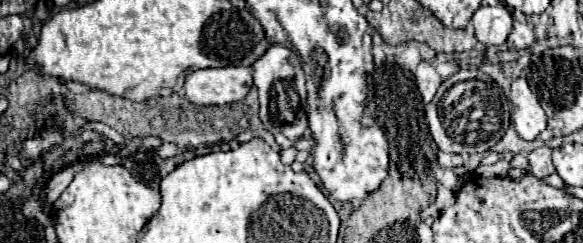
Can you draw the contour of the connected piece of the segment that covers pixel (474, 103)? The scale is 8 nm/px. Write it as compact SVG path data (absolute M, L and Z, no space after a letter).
M460 69L446 79L436 97L426 105L426 123L440 151L446 153L486 153L508 129L508 103L494 79L478 69Z

